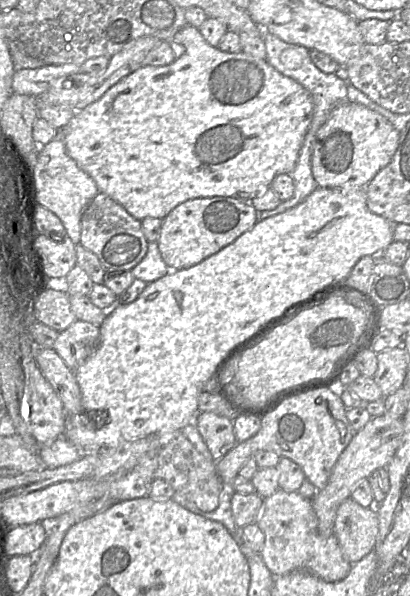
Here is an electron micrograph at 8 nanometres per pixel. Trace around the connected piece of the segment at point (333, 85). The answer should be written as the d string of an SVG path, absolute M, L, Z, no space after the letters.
M263 32L266 45L266 60L276 70L301 84L311 95L314 109L309 132L316 133L325 123L332 109L339 103L347 101L348 82L340 79L335 73L324 73L312 62L309 49L296 44L287 43L277 36Z

